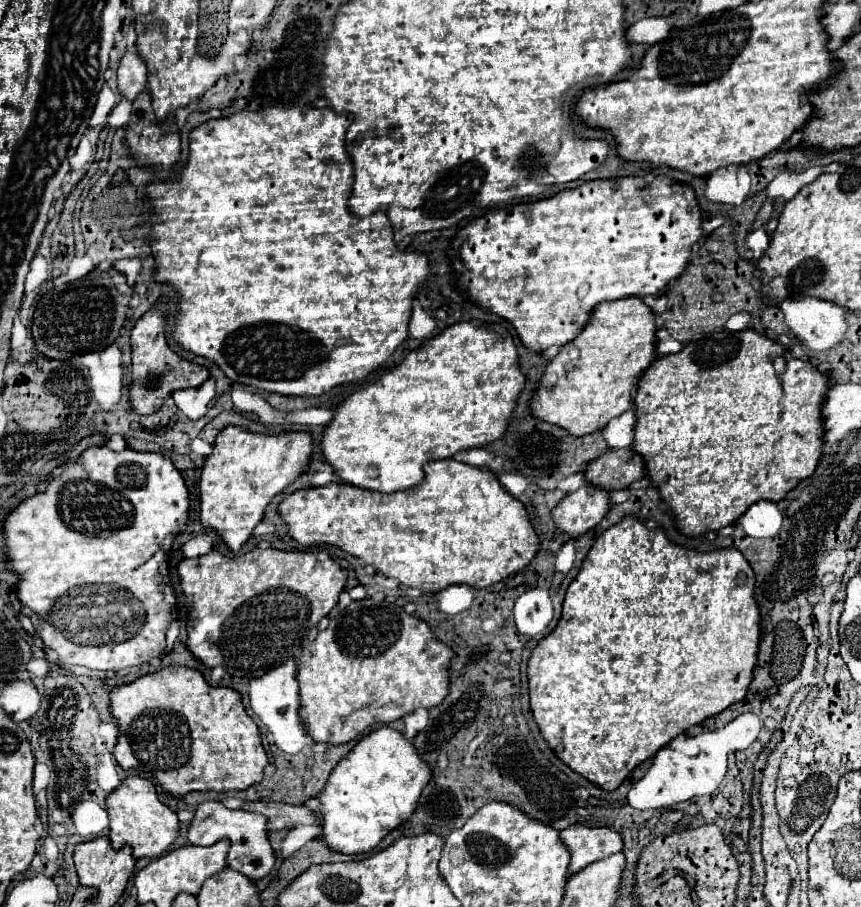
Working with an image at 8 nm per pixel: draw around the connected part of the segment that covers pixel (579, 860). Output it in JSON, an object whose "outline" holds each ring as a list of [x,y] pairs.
{"outline":[[[571,825],[559,833],[559,839],[567,845],[571,853],[569,863],[569,875],[583,871],[587,865],[605,859],[613,853],[619,853],[623,849],[623,839],[619,833],[607,827],[583,827],[583,825]]]}

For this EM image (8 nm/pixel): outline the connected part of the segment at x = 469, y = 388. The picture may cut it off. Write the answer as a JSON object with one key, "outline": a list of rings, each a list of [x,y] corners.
{"outline":[[[455,325],[447,327],[427,343],[411,351],[401,365],[385,373],[379,381],[355,391],[339,403],[333,419],[321,437],[321,453],[337,477],[361,489],[395,493],[423,481],[423,465],[435,459],[449,459],[461,449],[483,447],[499,439],[515,409],[525,375],[519,369],[513,339],[503,339],[495,331],[461,333]]]}

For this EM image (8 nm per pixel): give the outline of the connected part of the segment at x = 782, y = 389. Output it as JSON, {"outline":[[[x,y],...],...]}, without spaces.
{"outline":[[[723,329],[719,333],[709,333],[709,335],[701,337],[699,341],[689,341],[675,355],[657,357],[645,369],[645,373],[639,377],[639,383],[637,383],[637,395],[633,399],[637,423],[635,423],[635,437],[633,437],[631,449],[643,457],[645,473],[647,473],[649,481],[653,483],[653,487],[659,491],[661,501],[671,507],[677,531],[687,537],[697,537],[707,531],[719,531],[727,525],[733,525],[749,509],[749,505],[757,503],[761,499],[777,503],[801,479],[809,477],[821,459],[821,447],[823,447],[823,435],[825,435],[823,421],[821,421],[821,407],[823,407],[827,389],[829,389],[829,379],[823,373],[819,373],[809,361],[793,359],[791,353],[787,349],[783,349],[777,341],[757,333],[753,329],[745,329],[745,331],[737,331],[737,333],[729,333]]]}

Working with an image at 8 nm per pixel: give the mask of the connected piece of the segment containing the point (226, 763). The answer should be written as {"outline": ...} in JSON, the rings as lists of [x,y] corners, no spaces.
{"outline":[[[171,665],[171,667],[165,667],[157,673],[149,673],[145,677],[139,677],[137,681],[129,683],[129,685],[121,685],[121,687],[115,687],[109,695],[109,711],[111,711],[111,717],[115,719],[115,725],[119,729],[119,735],[117,735],[117,745],[113,749],[113,755],[117,759],[117,763],[123,767],[123,769],[139,769],[147,775],[151,775],[153,779],[157,779],[157,783],[161,785],[163,793],[167,795],[173,795],[173,797],[183,797],[191,791],[233,791],[233,789],[247,789],[251,787],[253,783],[259,783],[263,779],[263,769],[269,765],[269,759],[267,759],[267,753],[261,745],[261,737],[259,737],[259,729],[255,725],[255,721],[245,713],[245,707],[241,703],[241,695],[229,687],[209,687],[207,681],[203,679],[203,675],[195,669],[189,669],[189,667],[177,667],[177,665]]]}

